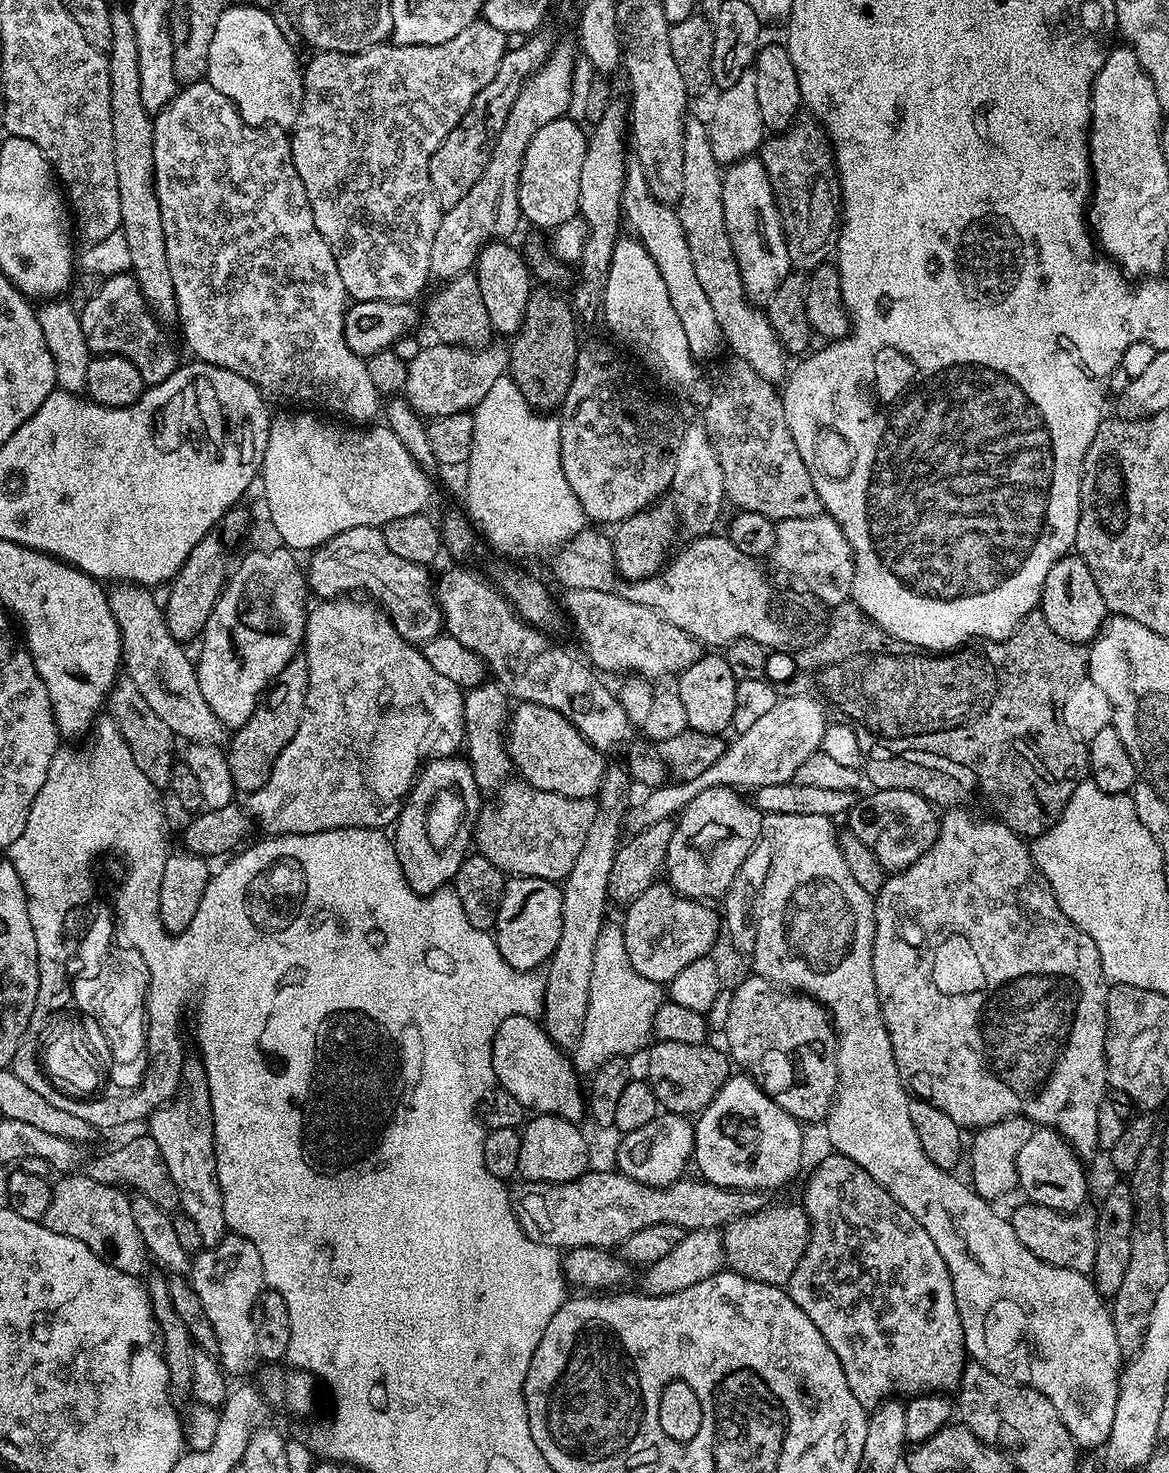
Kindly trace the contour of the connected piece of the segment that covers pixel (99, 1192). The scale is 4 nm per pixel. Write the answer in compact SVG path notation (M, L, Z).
M68 1174L57 1180L60 1181L52 1184L50 1207L42 1221L44 1225L54 1230L54 1234L66 1234L78 1238L78 1242L86 1242L86 1246L110 1266L131 1276L143 1277L150 1255L134 1222L129 1193L112 1184L94 1182L94 1178L86 1174Z

